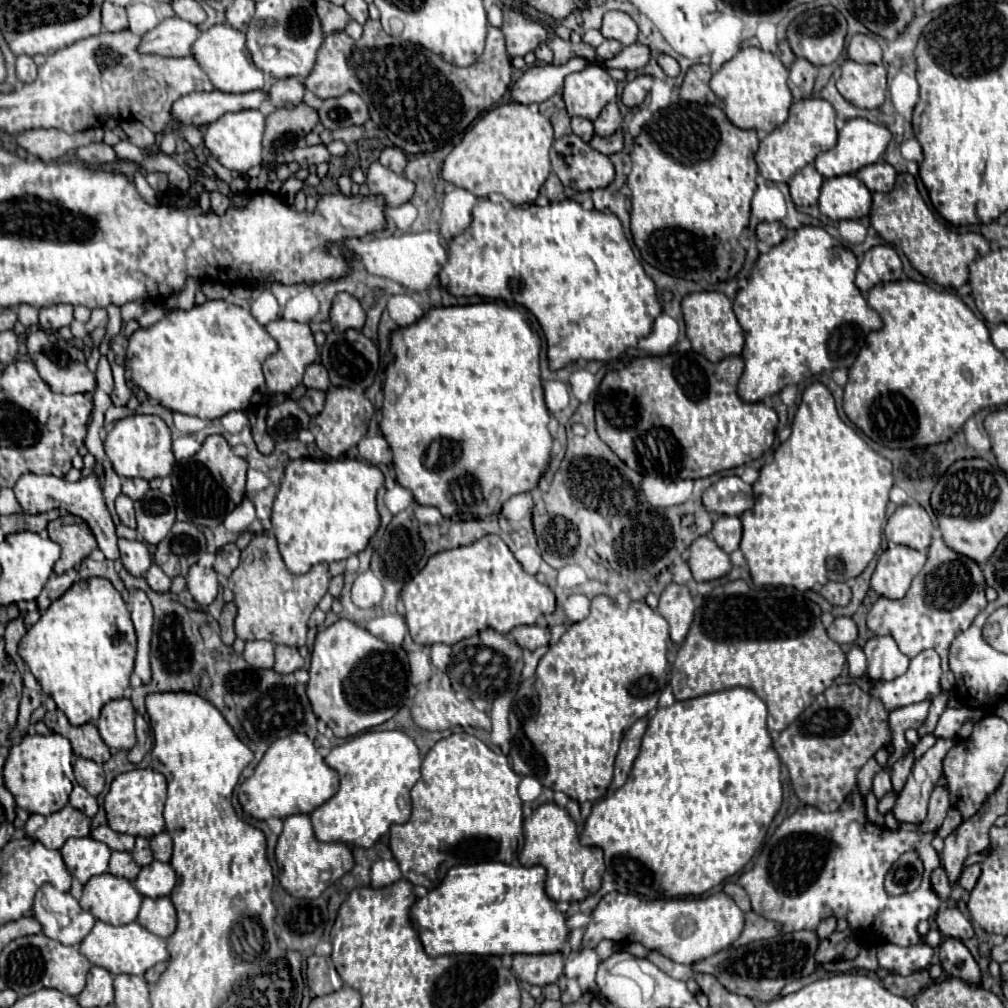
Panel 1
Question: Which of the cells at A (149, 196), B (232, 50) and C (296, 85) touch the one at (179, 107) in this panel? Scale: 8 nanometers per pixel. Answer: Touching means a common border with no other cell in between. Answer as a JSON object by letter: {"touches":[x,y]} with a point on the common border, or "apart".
{"A":"apart","B":{"touches":[240,92]},"C":{"touches":[267,95]}}

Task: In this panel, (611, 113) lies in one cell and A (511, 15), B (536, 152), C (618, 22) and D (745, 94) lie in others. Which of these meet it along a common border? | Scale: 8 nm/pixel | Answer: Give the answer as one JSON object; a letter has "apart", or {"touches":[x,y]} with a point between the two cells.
{"A":"apart","B":"apart","C":"apart","D":"apart"}

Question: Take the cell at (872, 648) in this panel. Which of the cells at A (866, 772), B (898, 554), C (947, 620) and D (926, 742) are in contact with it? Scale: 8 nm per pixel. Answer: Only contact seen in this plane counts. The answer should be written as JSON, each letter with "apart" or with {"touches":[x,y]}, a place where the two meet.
{"A":"apart","B":"apart","C":{"touches":[895,643]},"D":"apart"}

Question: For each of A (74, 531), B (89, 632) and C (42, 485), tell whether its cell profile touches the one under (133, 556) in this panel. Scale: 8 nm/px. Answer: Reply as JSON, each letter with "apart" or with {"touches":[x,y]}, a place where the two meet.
{"A":"apart","B":"apart","C":{"touches":[118,550]}}

